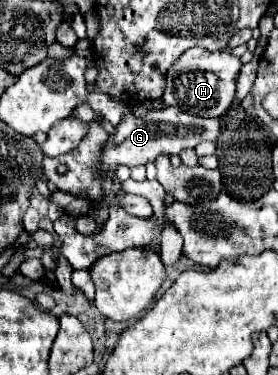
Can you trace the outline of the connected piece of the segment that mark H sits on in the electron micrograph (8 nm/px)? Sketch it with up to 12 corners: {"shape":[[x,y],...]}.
{"shape":[[187,49],[167,71],[163,101],[221,117],[241,59]]}

